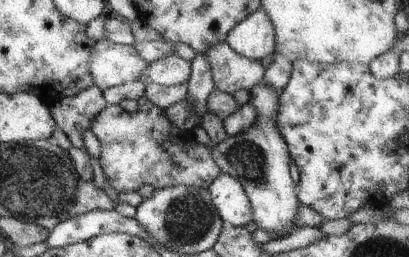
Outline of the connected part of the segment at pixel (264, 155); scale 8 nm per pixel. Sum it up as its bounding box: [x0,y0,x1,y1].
[212,81,301,238]

